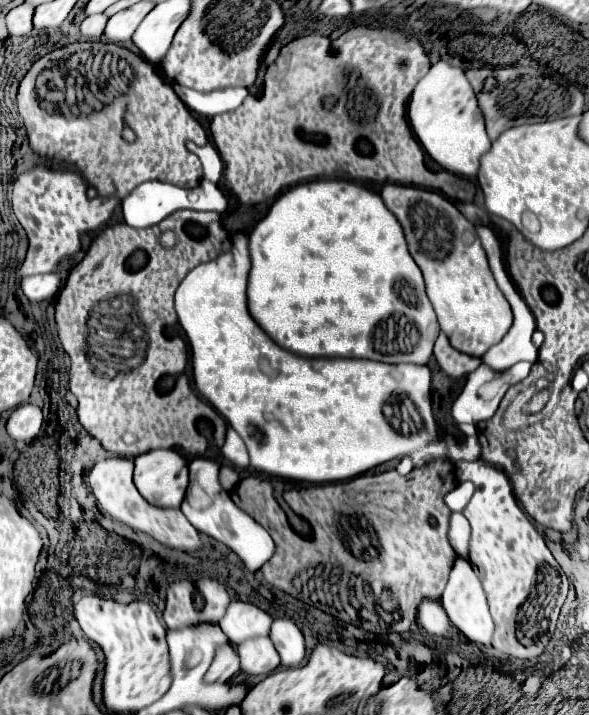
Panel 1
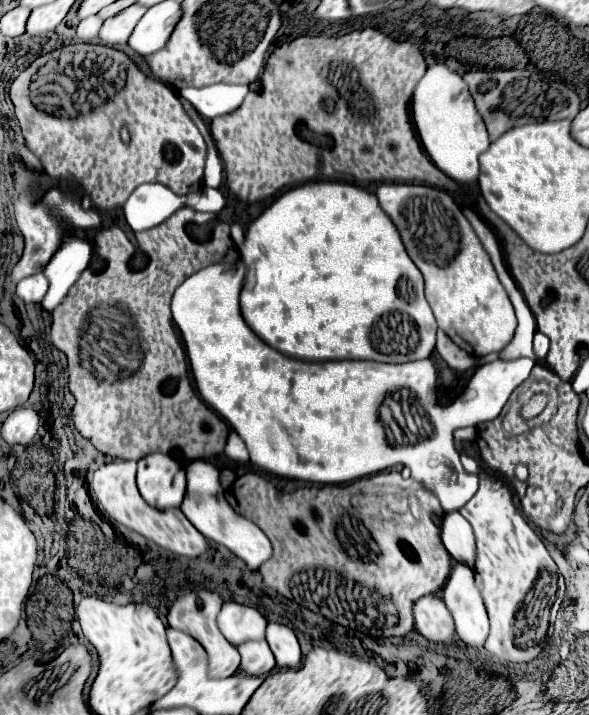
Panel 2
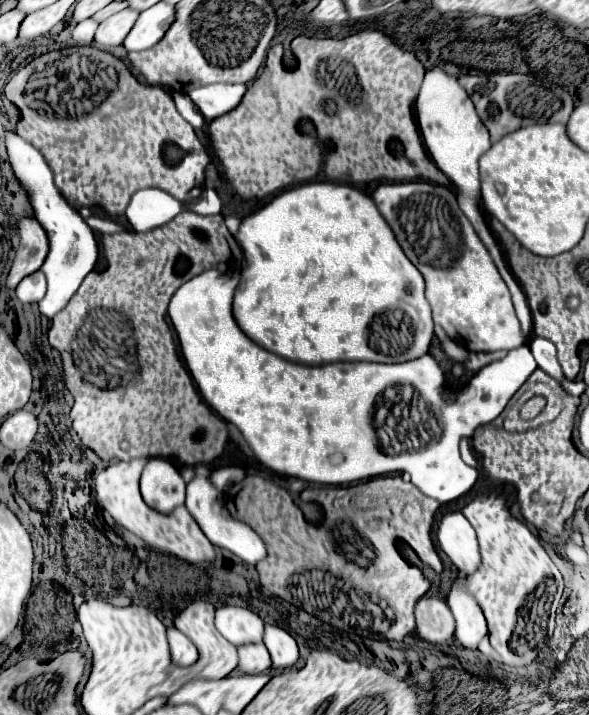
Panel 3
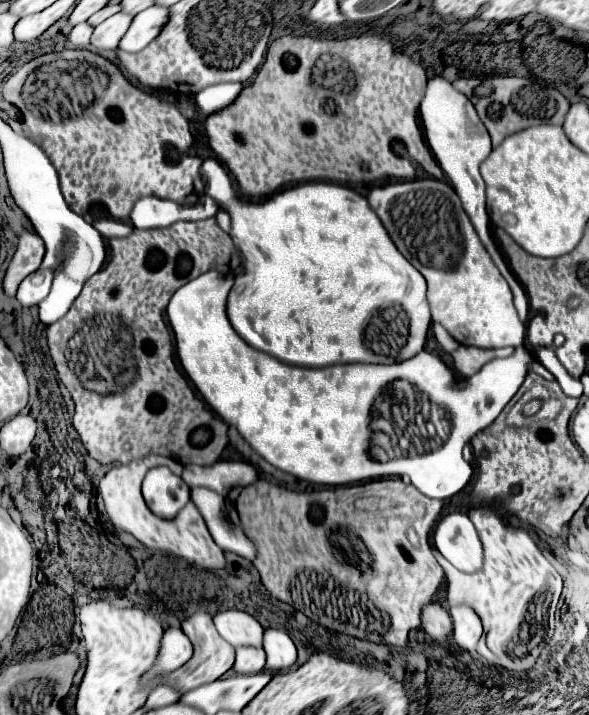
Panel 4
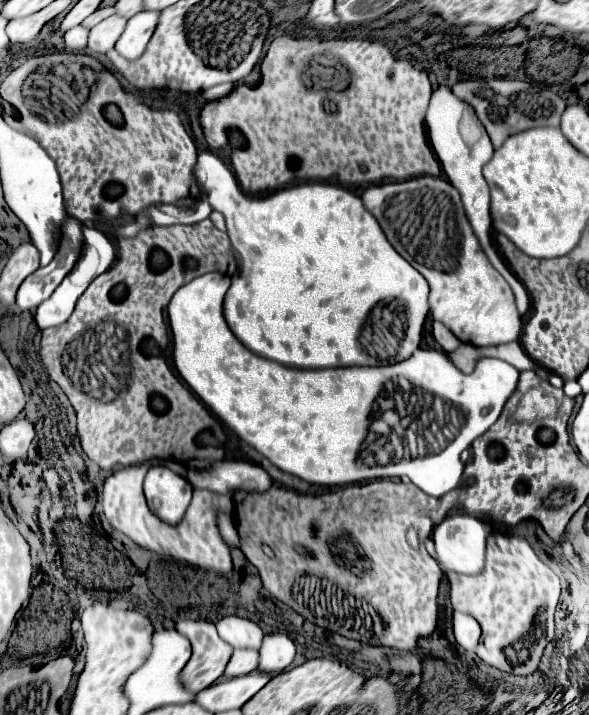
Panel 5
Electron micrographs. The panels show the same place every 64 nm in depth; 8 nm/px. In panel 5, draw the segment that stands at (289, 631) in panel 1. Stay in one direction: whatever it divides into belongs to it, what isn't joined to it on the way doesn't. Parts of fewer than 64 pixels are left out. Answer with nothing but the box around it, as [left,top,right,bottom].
[258,632,296,674]

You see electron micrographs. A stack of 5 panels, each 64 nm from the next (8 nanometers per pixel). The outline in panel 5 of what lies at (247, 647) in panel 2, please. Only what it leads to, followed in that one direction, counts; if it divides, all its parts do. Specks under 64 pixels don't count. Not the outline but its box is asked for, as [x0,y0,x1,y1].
[224,650,258,678]

